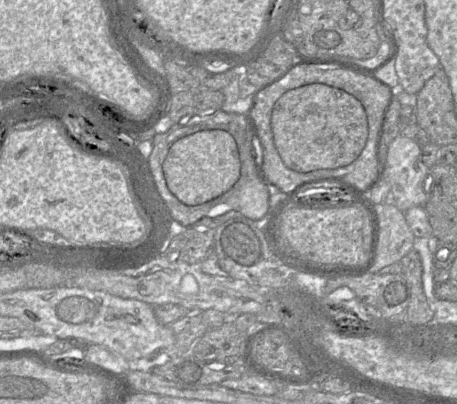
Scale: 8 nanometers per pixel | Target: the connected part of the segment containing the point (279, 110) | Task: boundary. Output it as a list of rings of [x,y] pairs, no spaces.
[[[320,83],[285,92],[273,106],[271,129],[283,163],[300,173],[347,166],[359,157],[368,139],[362,103],[343,90]]]

